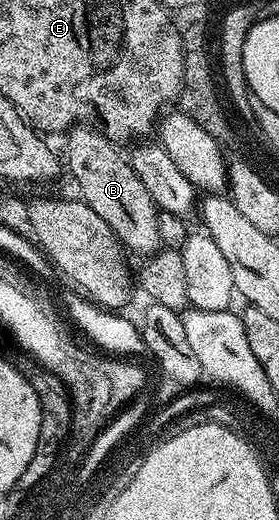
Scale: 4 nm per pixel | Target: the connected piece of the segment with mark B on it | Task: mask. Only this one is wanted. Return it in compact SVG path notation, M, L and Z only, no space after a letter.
M78 124L69 128L66 139L68 139L66 172L69 172L76 179L76 184L80 187L79 199L88 204L90 210L94 210L94 214L98 214L98 218L102 218L108 223L110 230L114 230L114 234L129 253L151 254L157 251L162 244L158 230L158 218L156 217L158 209L156 203L150 198L150 194L146 194L146 186L142 186L138 174L134 174L134 170L128 164L127 155L123 151L120 153L116 149L119 147L113 141L107 140L97 128L86 124Z

